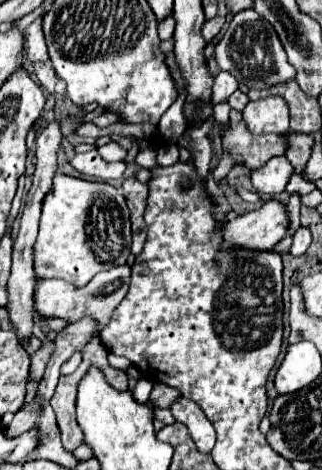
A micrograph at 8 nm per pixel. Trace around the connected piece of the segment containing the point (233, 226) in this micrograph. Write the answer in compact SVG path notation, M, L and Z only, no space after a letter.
M266 201L260 209L230 219L222 233L222 247L246 247L252 251L272 251L286 235L286 207L278 201Z

